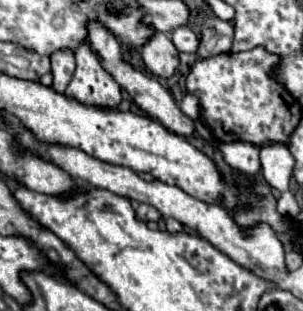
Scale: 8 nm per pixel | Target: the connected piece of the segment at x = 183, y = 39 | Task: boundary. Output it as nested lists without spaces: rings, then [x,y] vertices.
[[[178,27],[178,29],[174,29],[174,31],[172,31],[172,43],[174,43],[176,49],[182,51],[182,53],[196,53],[196,51],[198,51],[198,45],[200,45],[198,37],[196,37],[194,31],[188,29],[188,27]]]

